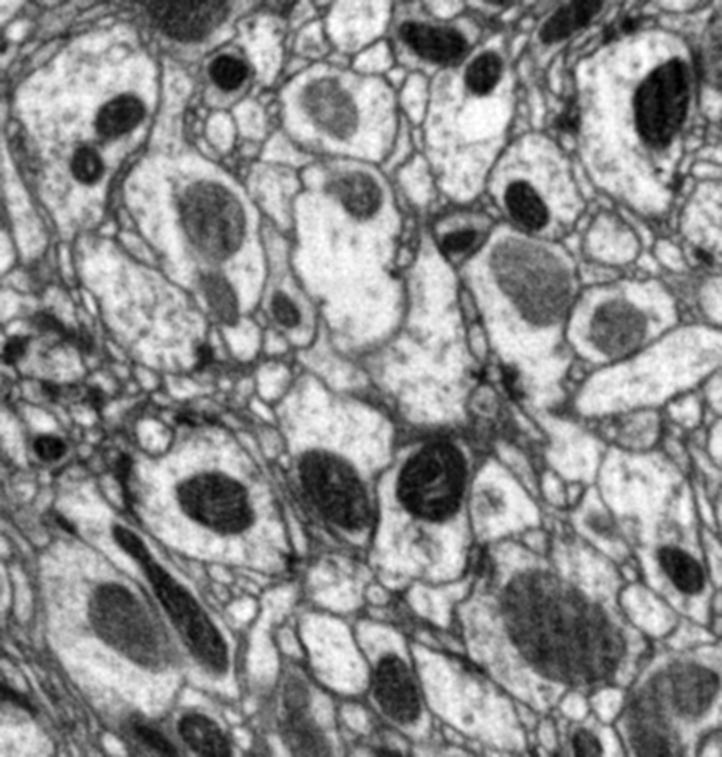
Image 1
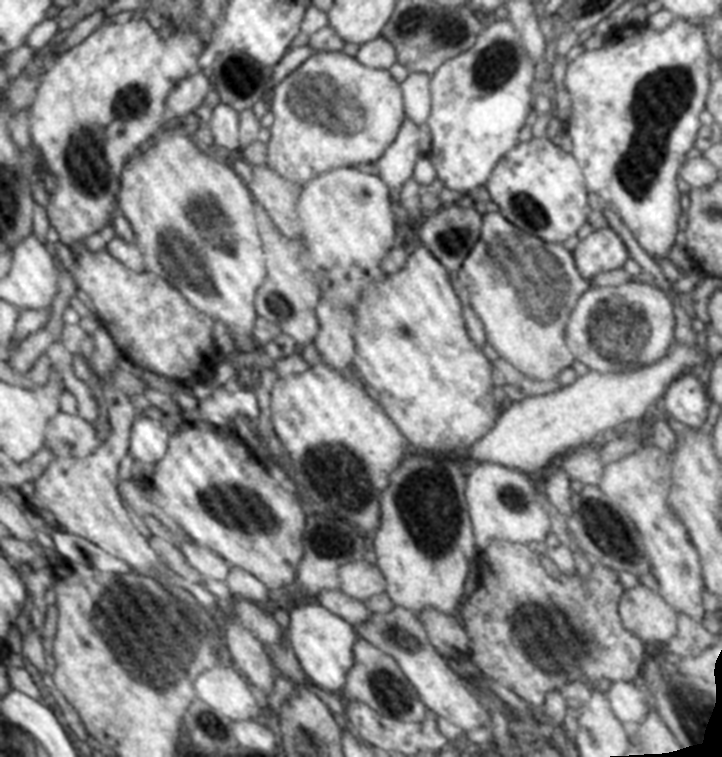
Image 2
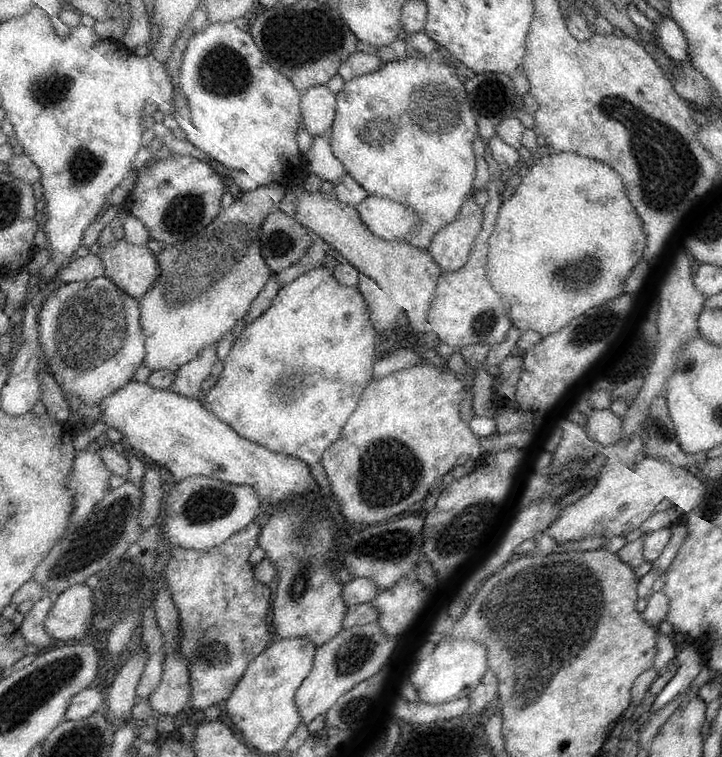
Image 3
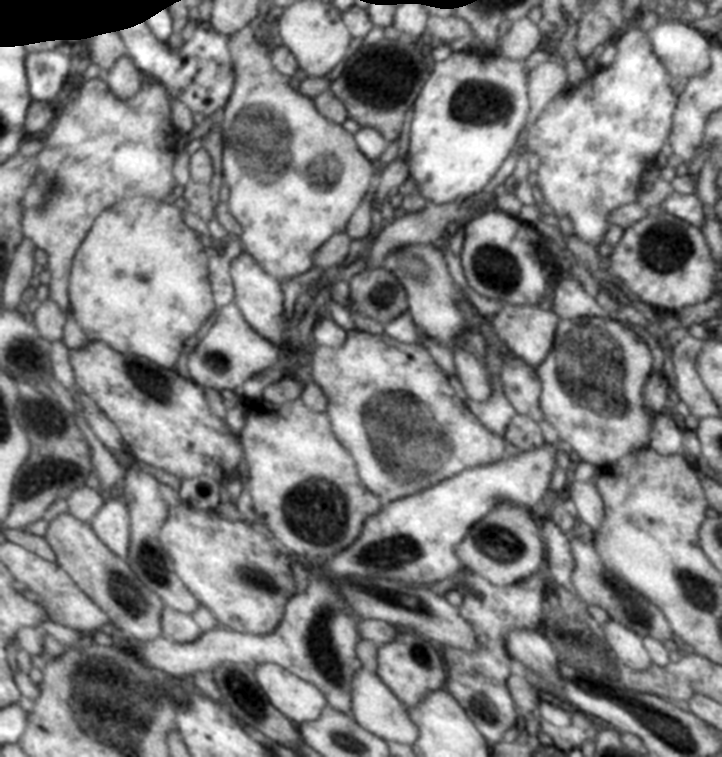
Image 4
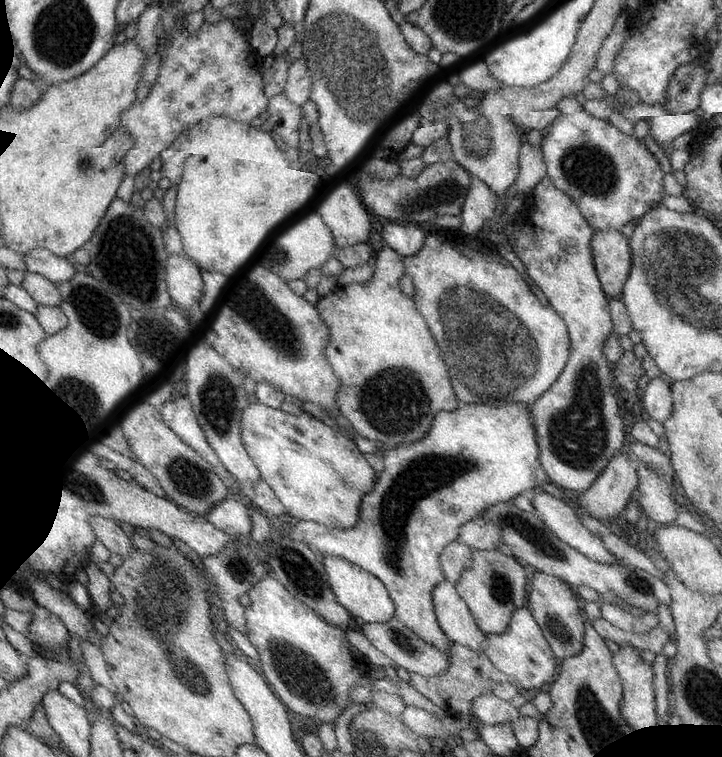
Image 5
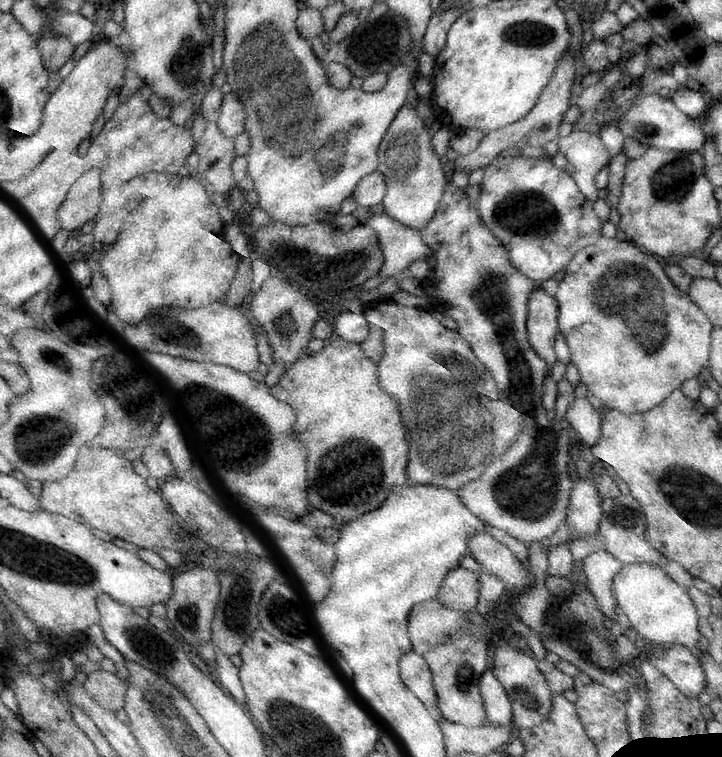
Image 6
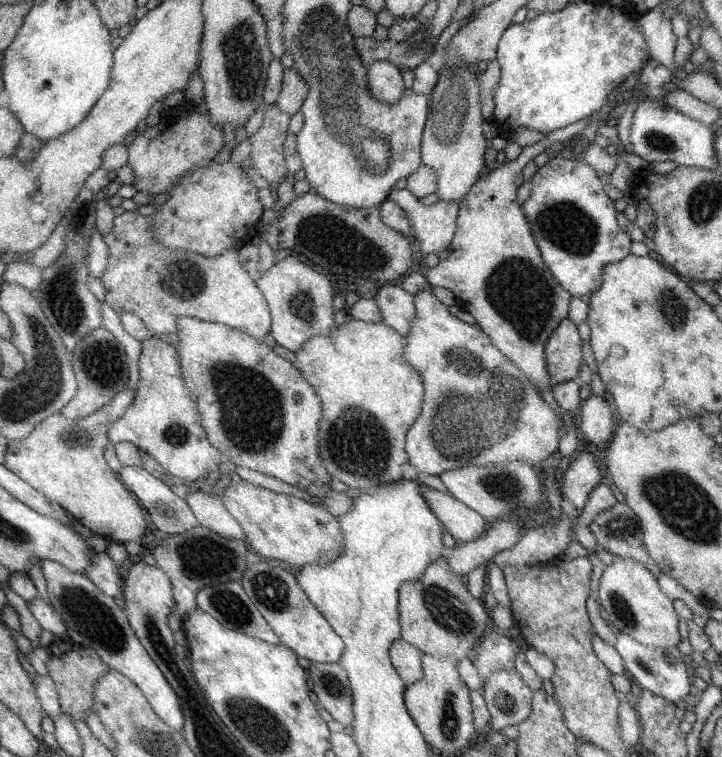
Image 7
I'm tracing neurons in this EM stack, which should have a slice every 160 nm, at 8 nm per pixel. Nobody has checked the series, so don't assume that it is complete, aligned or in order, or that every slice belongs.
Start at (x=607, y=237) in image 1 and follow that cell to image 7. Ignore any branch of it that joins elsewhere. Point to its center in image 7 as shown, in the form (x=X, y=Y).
(x=564, y=356)

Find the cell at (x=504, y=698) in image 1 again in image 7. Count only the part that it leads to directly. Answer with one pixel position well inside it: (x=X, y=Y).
(x=407, y=661)

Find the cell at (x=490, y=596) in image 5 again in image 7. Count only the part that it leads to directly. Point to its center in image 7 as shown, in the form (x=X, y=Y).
(x=440, y=703)

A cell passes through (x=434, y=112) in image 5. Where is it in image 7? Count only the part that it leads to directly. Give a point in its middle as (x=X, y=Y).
(x=453, y=146)

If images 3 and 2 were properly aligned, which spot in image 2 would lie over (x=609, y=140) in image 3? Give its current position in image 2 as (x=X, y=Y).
(x=139, y=121)

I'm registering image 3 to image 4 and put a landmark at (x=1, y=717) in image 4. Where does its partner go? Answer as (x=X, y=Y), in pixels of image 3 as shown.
(x=678, y=631)

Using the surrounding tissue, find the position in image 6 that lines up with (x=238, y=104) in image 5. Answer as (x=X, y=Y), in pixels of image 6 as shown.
(x=159, y=152)

